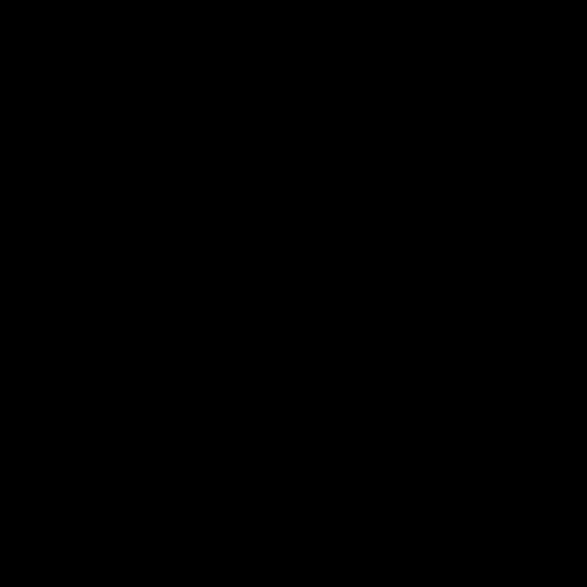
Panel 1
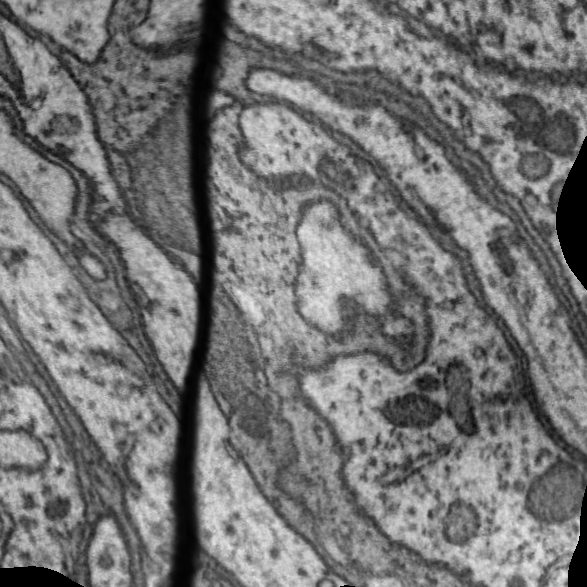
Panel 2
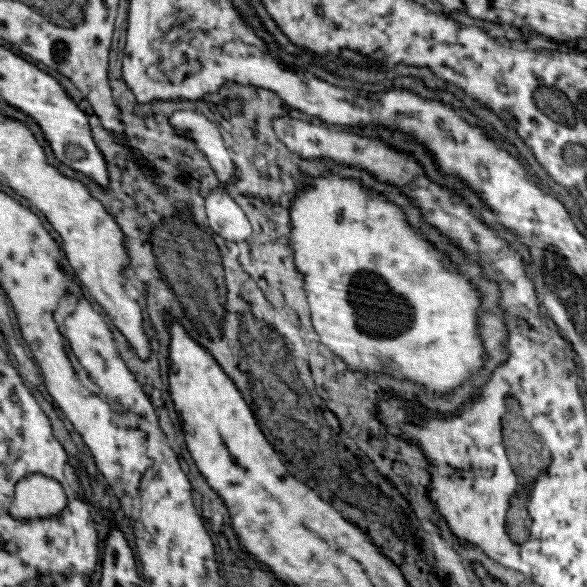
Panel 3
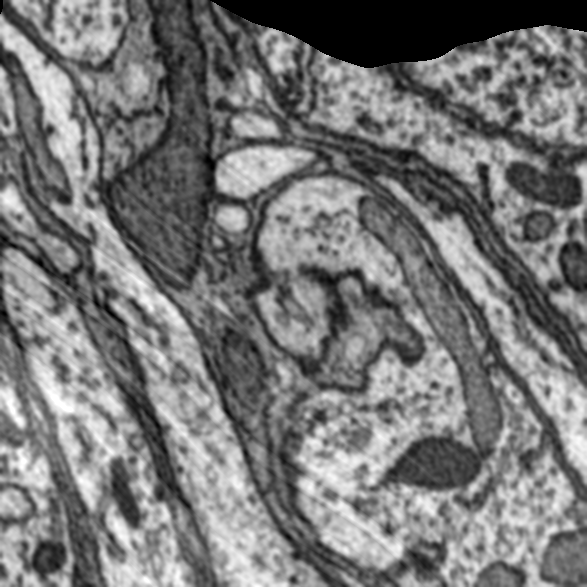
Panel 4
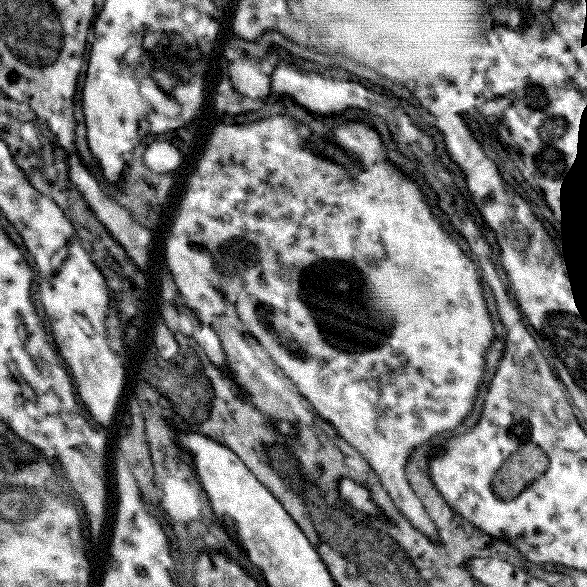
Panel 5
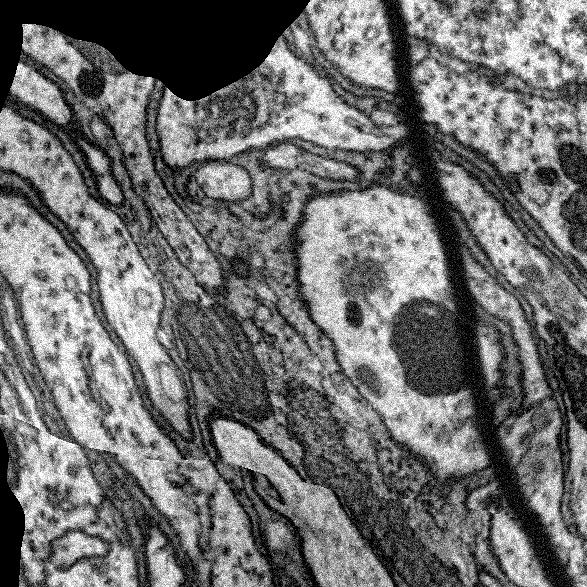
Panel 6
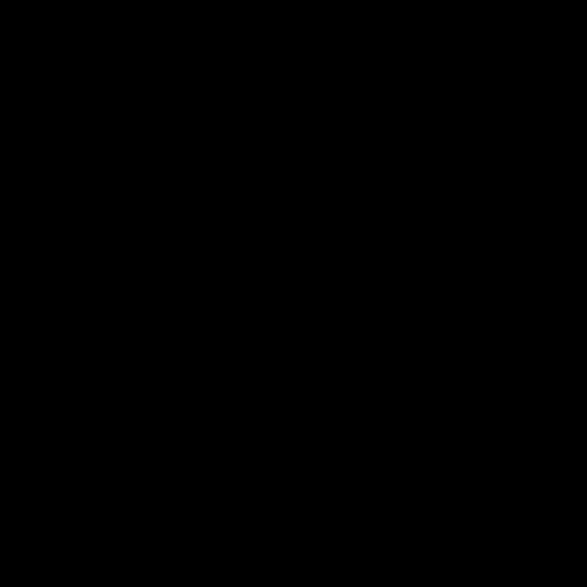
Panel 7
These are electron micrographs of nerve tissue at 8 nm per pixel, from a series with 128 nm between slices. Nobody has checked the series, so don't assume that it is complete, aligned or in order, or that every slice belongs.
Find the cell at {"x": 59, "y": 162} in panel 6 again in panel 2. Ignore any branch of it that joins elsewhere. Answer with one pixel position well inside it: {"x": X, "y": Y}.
{"x": 45, "y": 183}

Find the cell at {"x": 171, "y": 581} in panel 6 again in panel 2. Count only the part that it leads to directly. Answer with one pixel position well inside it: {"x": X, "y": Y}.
{"x": 109, "y": 562}

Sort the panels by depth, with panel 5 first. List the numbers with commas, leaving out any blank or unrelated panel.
5, 6, 3, 2, 4

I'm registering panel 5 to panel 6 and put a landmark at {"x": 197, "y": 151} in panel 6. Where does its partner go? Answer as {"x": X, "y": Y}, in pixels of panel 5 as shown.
{"x": 134, "y": 130}

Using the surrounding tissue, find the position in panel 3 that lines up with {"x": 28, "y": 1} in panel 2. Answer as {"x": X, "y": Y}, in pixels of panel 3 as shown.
{"x": 38, "y": 34}

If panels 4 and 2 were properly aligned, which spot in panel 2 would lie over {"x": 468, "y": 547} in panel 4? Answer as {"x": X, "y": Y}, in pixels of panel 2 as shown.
{"x": 432, "y": 493}

